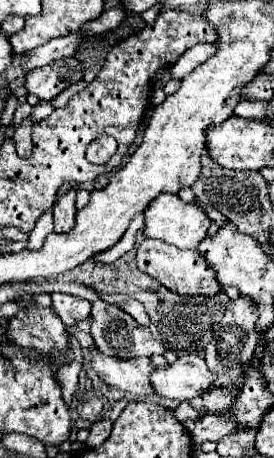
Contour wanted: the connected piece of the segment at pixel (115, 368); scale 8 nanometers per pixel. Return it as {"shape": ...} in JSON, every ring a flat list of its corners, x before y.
{"shape":[[89,347,91,355,91,367,99,375,103,383,109,387,115,387,125,393,133,395,151,395,151,383,149,373,153,371,153,363,149,357,139,359,117,359,117,357,105,357,97,347]]}

